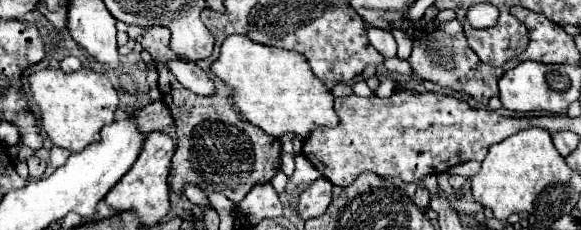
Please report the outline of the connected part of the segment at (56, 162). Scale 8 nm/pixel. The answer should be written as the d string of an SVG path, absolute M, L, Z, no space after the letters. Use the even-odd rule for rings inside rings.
M51 148L51 152L49 152L49 166L51 166L51 168L59 168L61 164L65 164L67 158L69 158L69 152L67 152L67 150Z

